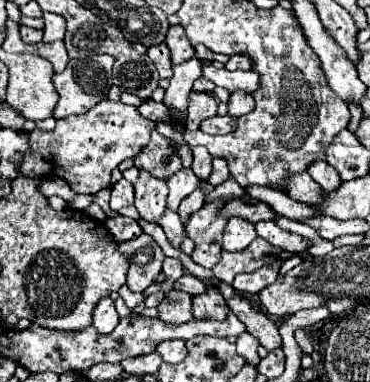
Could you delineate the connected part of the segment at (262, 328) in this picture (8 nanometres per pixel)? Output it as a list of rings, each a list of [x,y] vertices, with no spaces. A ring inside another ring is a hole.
[[[244,297],[228,299],[228,307],[246,325],[248,333],[260,341],[262,347],[266,347],[268,351],[282,349],[282,337],[278,333],[278,325],[272,319],[268,319],[262,311],[254,311]]]

